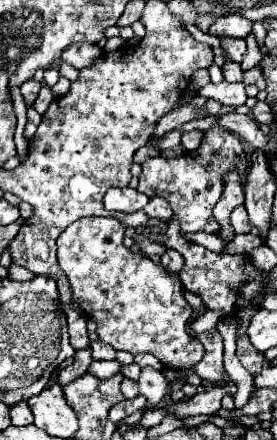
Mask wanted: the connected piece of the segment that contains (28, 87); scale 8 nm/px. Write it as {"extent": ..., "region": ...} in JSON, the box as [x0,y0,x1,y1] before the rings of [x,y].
{"extent":[20,78,42,106],"region":[[[34,78],[26,80],[26,82],[20,86],[20,92],[22,92],[22,96],[24,96],[24,100],[26,100],[28,106],[36,100],[36,96],[38,96],[38,92],[40,92],[40,86],[42,86],[42,84],[36,82]]]}

